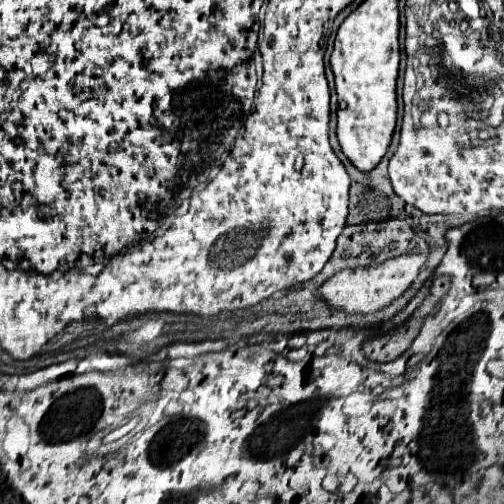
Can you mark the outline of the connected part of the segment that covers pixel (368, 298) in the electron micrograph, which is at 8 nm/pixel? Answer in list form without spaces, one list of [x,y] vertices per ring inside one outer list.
[[[406,253],[406,255],[398,255],[392,259],[386,259],[378,265],[370,265],[370,267],[342,269],[340,273],[332,275],[318,287],[316,297],[326,301],[332,309],[342,309],[346,313],[360,313],[360,315],[376,313],[376,311],[382,311],[384,307],[392,305],[398,297],[402,297],[406,293],[406,289],[414,283],[414,279],[418,277],[418,273],[424,265],[426,265],[426,255],[408,255]]]

